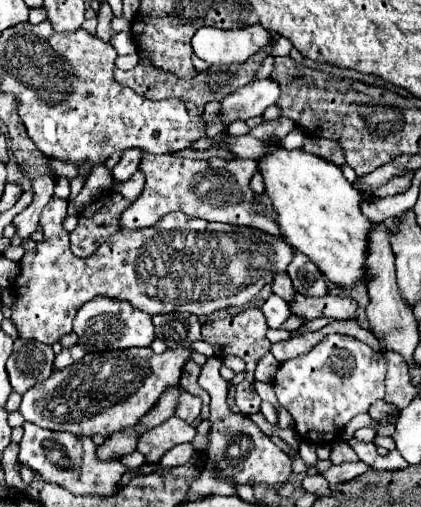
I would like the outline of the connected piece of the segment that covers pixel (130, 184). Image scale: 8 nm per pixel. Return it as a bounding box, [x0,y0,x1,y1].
[113,172,145,200]

